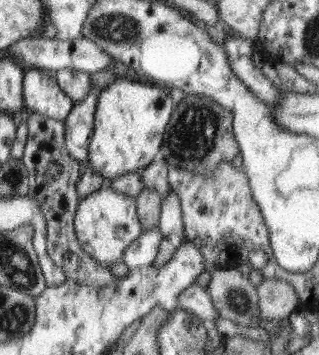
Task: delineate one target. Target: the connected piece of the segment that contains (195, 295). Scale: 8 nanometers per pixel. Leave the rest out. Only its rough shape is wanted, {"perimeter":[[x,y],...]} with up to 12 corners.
{"perimeter":[[199,280],[179,296],[177,307],[208,326],[219,317],[207,286]]}

